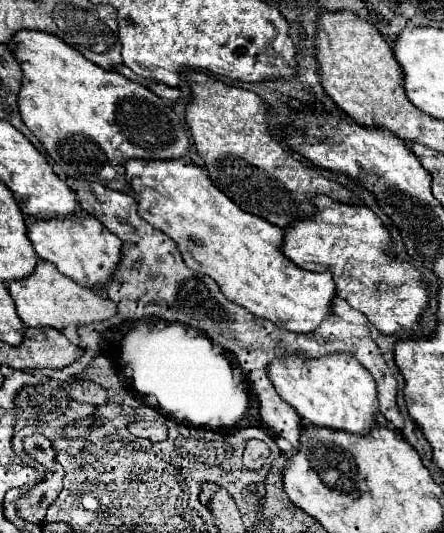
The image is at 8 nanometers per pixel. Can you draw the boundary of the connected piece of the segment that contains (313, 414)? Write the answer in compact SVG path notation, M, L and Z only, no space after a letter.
M333 353L317 359L305 355L283 355L269 363L267 377L275 391L297 409L301 419L311 425L325 425L365 435L377 423L379 403L375 381L371 373L349 353Z

